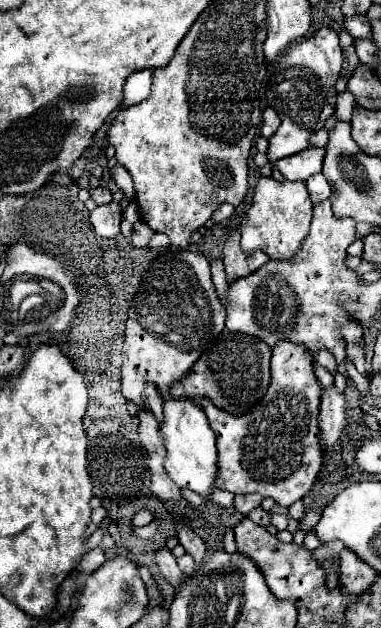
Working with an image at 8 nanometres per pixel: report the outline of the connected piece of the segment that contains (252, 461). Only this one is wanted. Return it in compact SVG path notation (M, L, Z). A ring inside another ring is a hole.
M279 342L271 358L271 386L263 400L243 416L231 416L205 400L201 406L211 430L217 436L219 476L217 486L233 494L259 492L273 498L279 506L301 500L315 482L323 452L319 448L319 398L321 388L313 374L313 356L301 344Z

